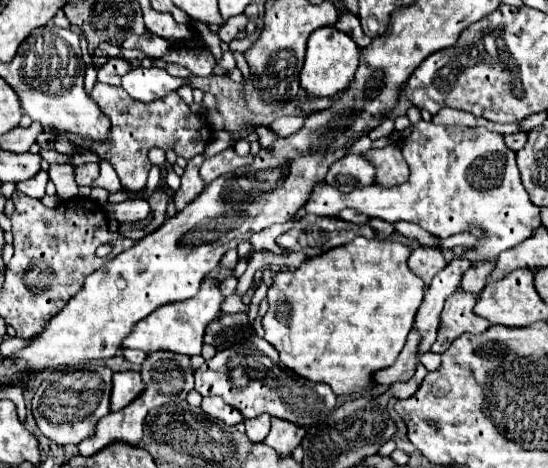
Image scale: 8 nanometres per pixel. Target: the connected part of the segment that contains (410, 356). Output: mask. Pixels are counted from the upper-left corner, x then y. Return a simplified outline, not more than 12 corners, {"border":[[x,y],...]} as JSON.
{"border":[[407,337],[397,361],[375,371],[373,381],[391,385],[415,373],[417,337]]}

